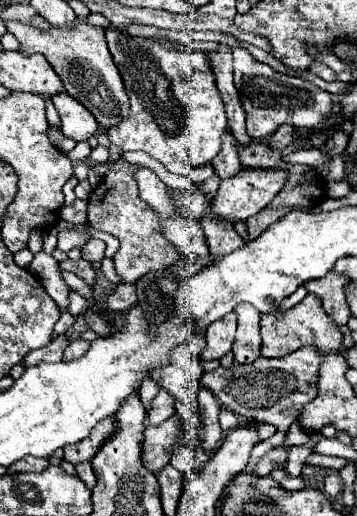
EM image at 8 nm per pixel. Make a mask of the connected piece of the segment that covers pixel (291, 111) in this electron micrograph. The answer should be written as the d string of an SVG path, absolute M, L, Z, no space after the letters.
M240 47L232 49L232 55L234 55L234 83L246 113L246 131L254 141L272 135L272 131L276 131L280 123L292 123L296 129L308 129L308 131L324 127L326 117L332 109L330 93L298 77L280 75L272 67L256 61L246 49Z

